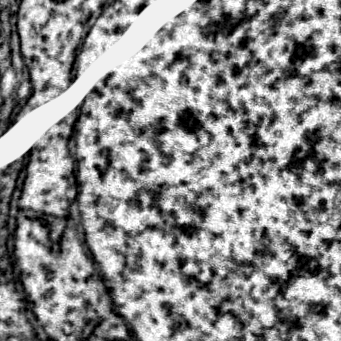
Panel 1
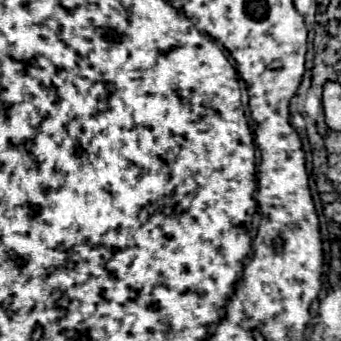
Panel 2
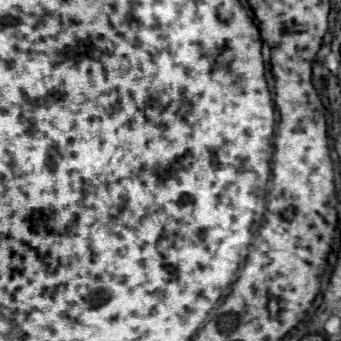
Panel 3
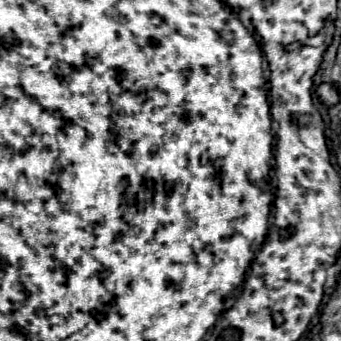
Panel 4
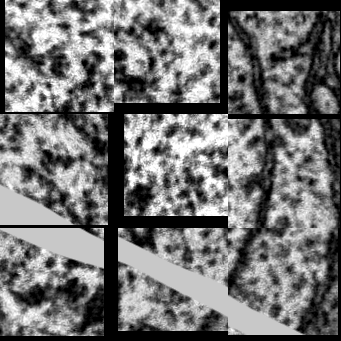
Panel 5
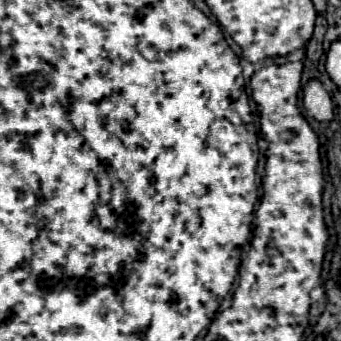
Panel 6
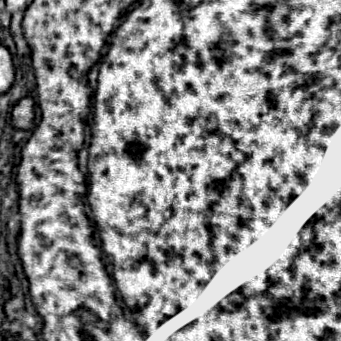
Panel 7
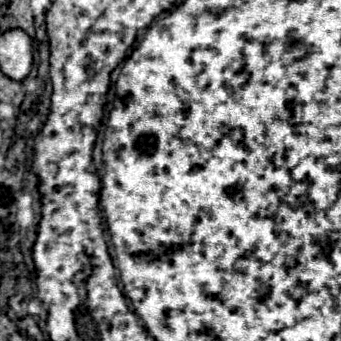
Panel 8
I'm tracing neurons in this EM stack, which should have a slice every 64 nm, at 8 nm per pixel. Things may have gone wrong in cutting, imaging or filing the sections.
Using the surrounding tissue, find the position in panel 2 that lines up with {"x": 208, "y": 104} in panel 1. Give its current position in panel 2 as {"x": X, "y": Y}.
{"x": 124, "y": 108}

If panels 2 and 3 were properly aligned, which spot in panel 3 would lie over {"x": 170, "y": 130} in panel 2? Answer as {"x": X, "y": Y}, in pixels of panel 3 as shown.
{"x": 197, "y": 92}

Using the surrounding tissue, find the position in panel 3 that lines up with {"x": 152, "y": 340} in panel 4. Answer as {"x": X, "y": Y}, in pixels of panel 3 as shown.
{"x": 152, "y": 322}

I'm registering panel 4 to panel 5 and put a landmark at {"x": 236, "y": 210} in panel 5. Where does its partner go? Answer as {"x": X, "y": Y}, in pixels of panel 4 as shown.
{"x": 241, "y": 208}

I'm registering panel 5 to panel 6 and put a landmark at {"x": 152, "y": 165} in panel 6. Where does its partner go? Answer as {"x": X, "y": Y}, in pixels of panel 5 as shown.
{"x": 166, "y": 147}

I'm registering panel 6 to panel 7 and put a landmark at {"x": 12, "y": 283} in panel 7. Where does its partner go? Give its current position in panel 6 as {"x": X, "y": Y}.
{"x": 333, "y": 273}

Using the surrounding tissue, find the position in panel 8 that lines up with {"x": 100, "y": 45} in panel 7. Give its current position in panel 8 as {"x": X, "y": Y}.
{"x": 121, "y": 46}

